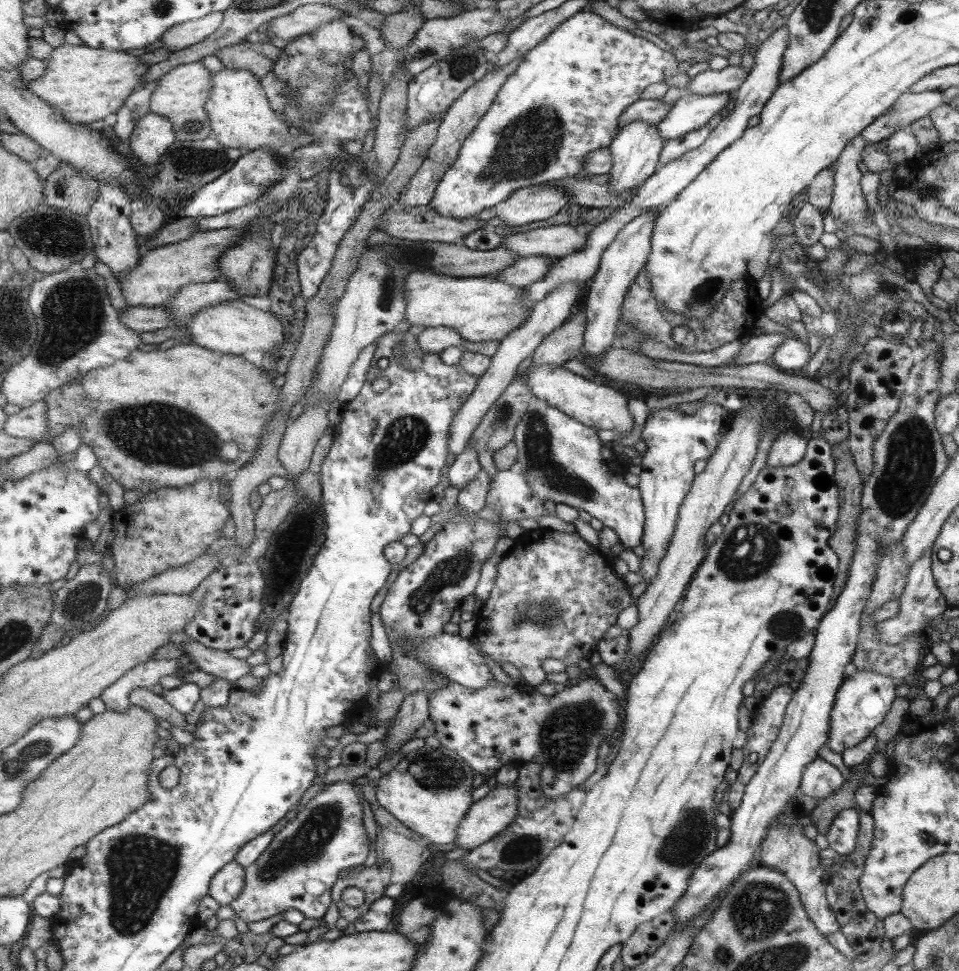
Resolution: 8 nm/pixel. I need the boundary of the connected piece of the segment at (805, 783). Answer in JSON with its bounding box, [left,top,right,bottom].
[799,758,844,801]

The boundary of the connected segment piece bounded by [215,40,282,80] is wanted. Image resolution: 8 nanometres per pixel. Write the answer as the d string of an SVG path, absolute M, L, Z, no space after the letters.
M247 40L224 49L218 49L216 56L226 69L249 69L258 80L271 72L282 50L272 43L252 43Z

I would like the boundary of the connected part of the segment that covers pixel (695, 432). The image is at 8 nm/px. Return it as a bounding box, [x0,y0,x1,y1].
[637,402,736,584]

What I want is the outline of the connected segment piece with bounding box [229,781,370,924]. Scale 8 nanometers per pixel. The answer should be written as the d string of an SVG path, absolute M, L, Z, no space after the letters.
M336 781L330 785L326 785L314 798L312 798L305 806L302 812L299 812L295 820L289 822L281 832L275 835L274 840L268 845L268 848L260 855L255 863L245 868L245 884L240 896L229 905L236 911L236 915L242 918L244 922L258 923L261 920L269 919L271 916L283 913L288 909L296 909L302 912L306 918L323 918L326 910L330 908L333 901L333 886L340 878L340 870L349 869L358 864L364 864L368 856L369 839L363 826L363 811L360 797L354 791L352 782Z

